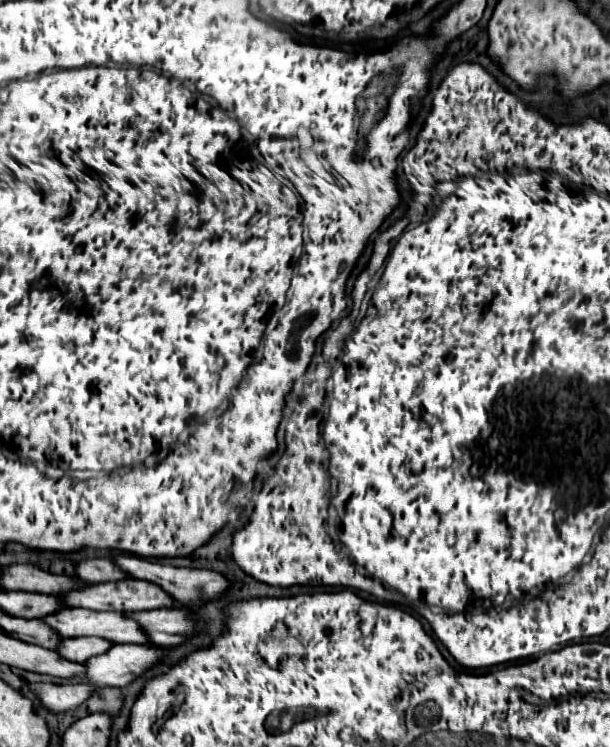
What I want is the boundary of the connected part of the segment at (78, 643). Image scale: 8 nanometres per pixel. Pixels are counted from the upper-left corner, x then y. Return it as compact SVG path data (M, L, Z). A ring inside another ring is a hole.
M63 638L61 646L59 646L59 654L71 662L87 662L87 658L105 654L113 644L107 642L105 638Z

